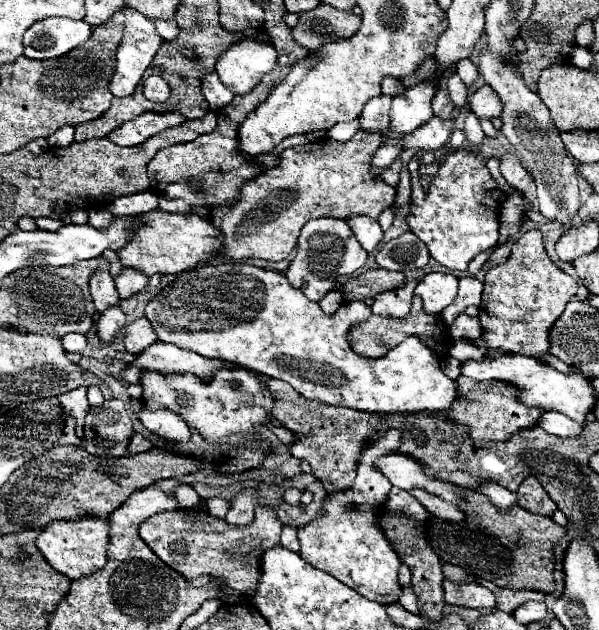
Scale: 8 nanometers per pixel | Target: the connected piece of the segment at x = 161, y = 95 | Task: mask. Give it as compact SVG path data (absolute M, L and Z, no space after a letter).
M152 74L144 80L144 96L152 102L166 102L170 96L170 86L164 78Z

